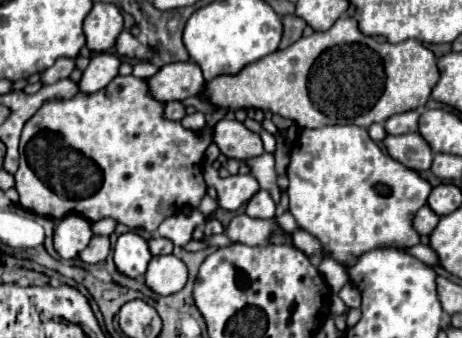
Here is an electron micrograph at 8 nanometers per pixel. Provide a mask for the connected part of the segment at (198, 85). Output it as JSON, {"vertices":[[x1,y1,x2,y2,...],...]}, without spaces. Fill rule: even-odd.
{"vertices":[[186,61,164,65,154,77,148,79,148,85,154,99,168,103,202,95,206,79,200,65,196,65,194,61]]}

